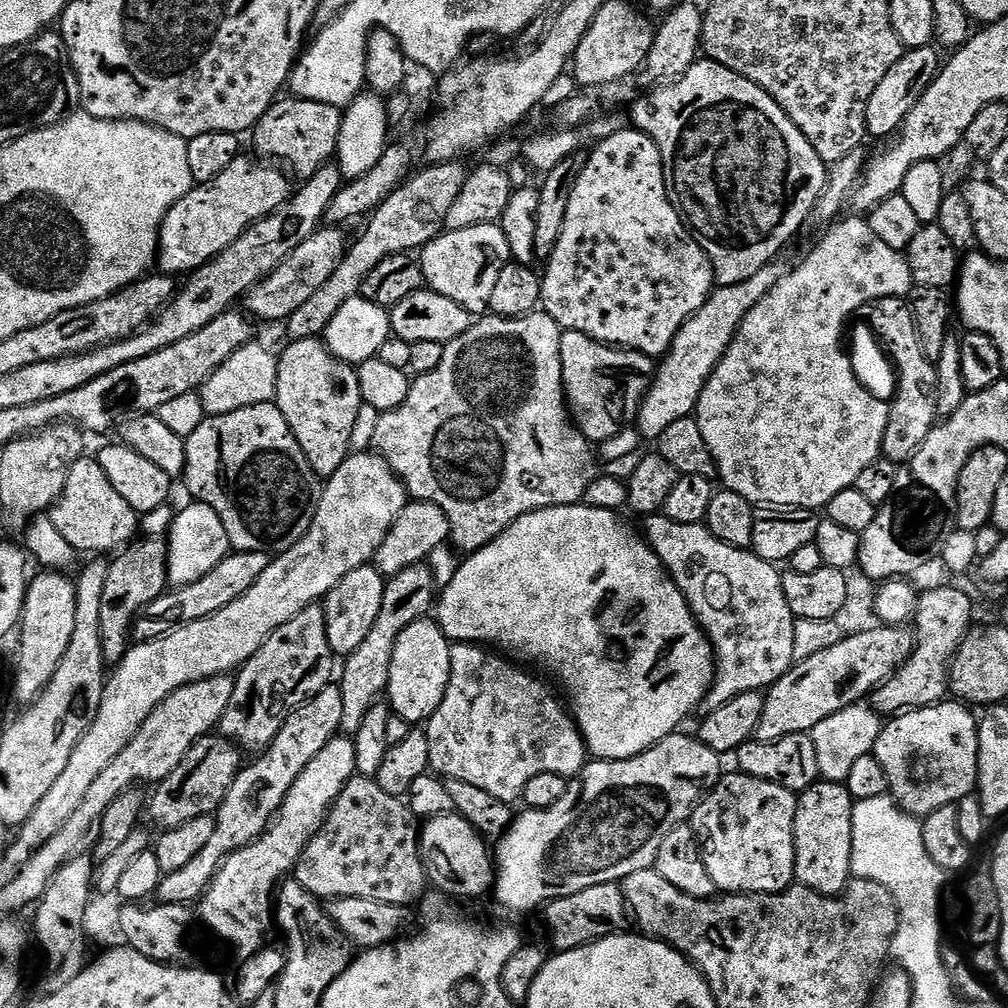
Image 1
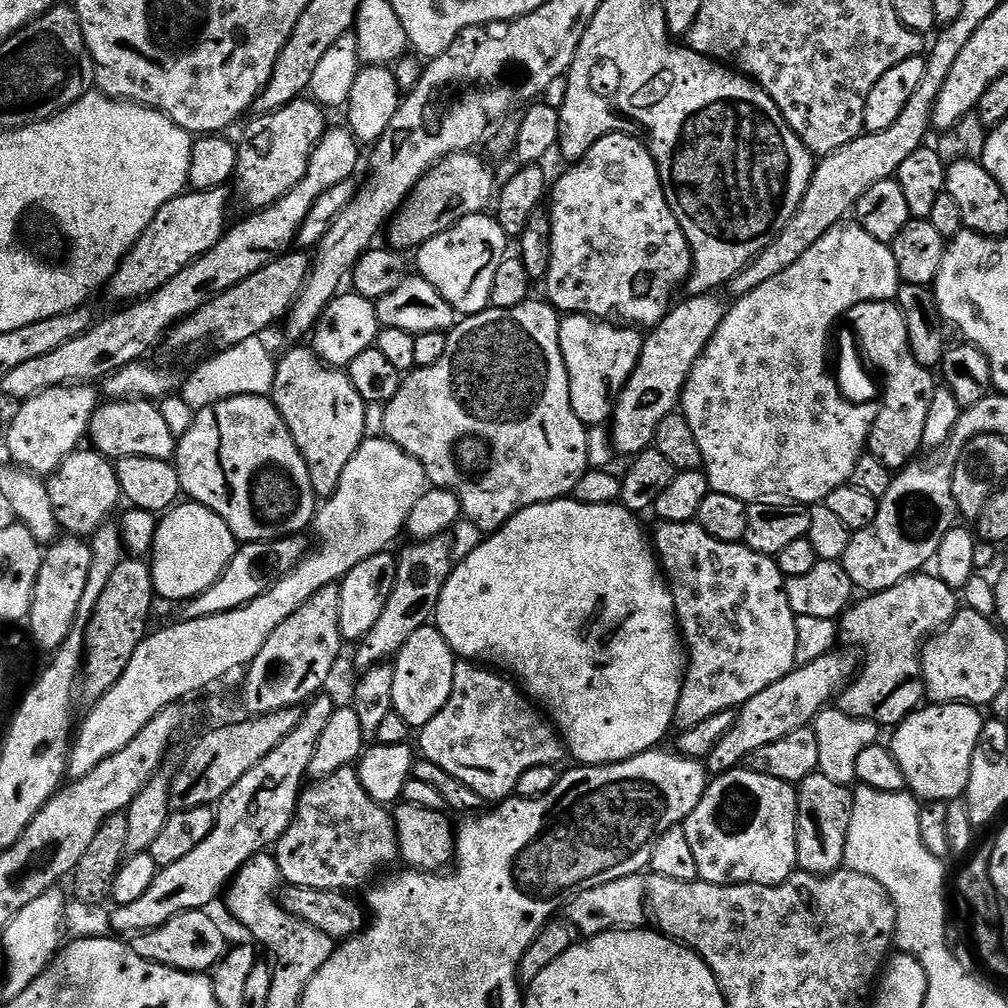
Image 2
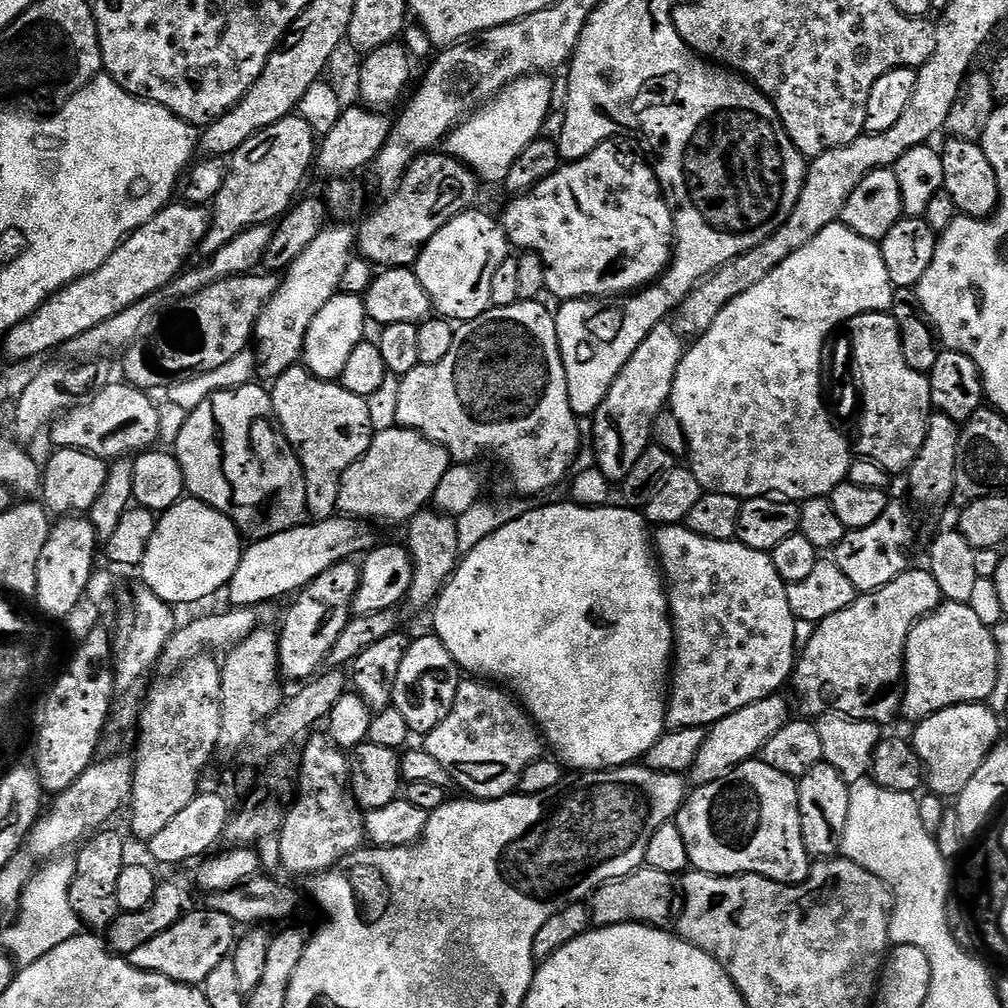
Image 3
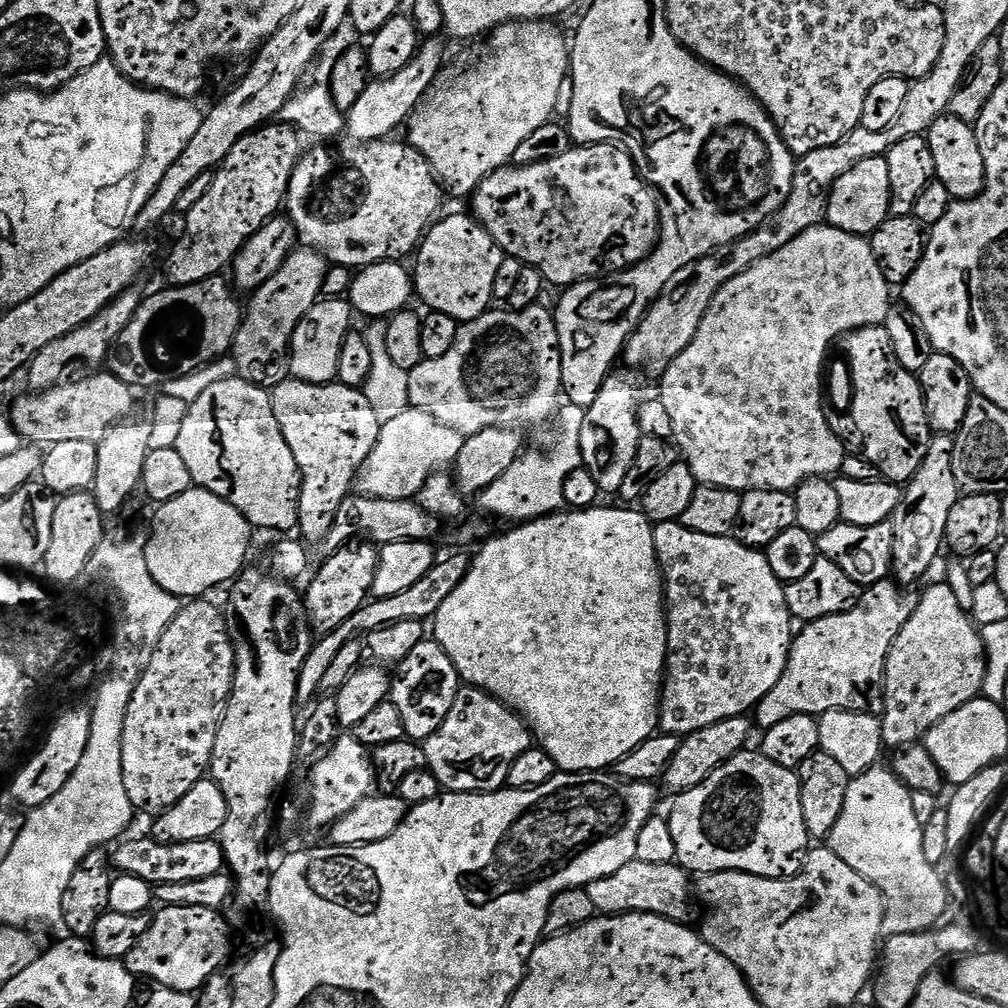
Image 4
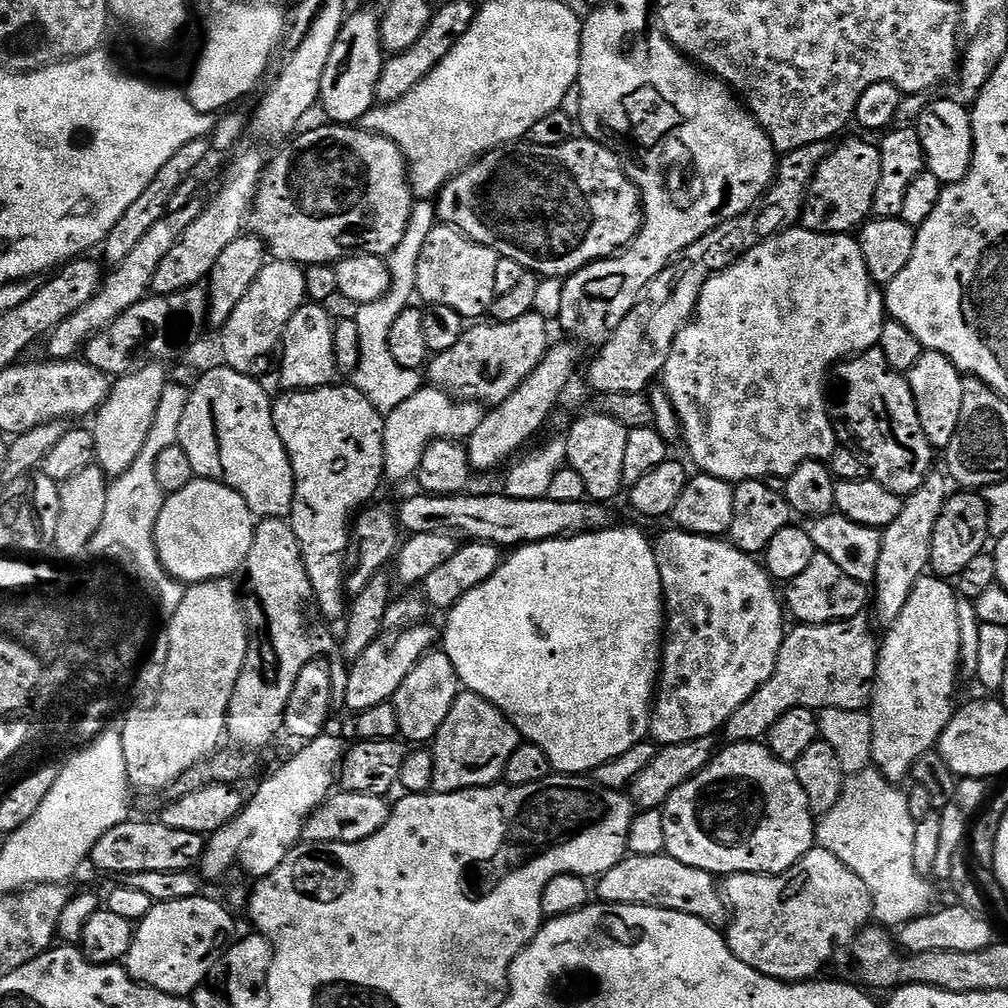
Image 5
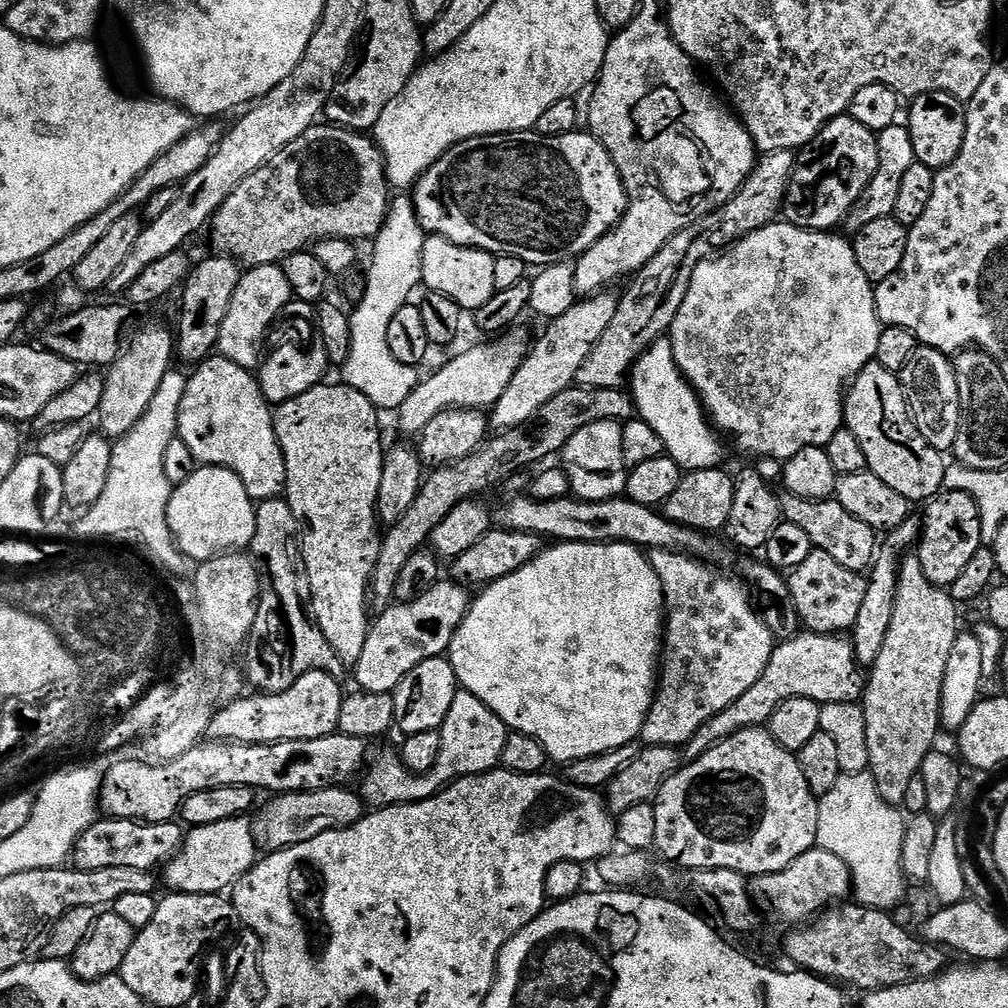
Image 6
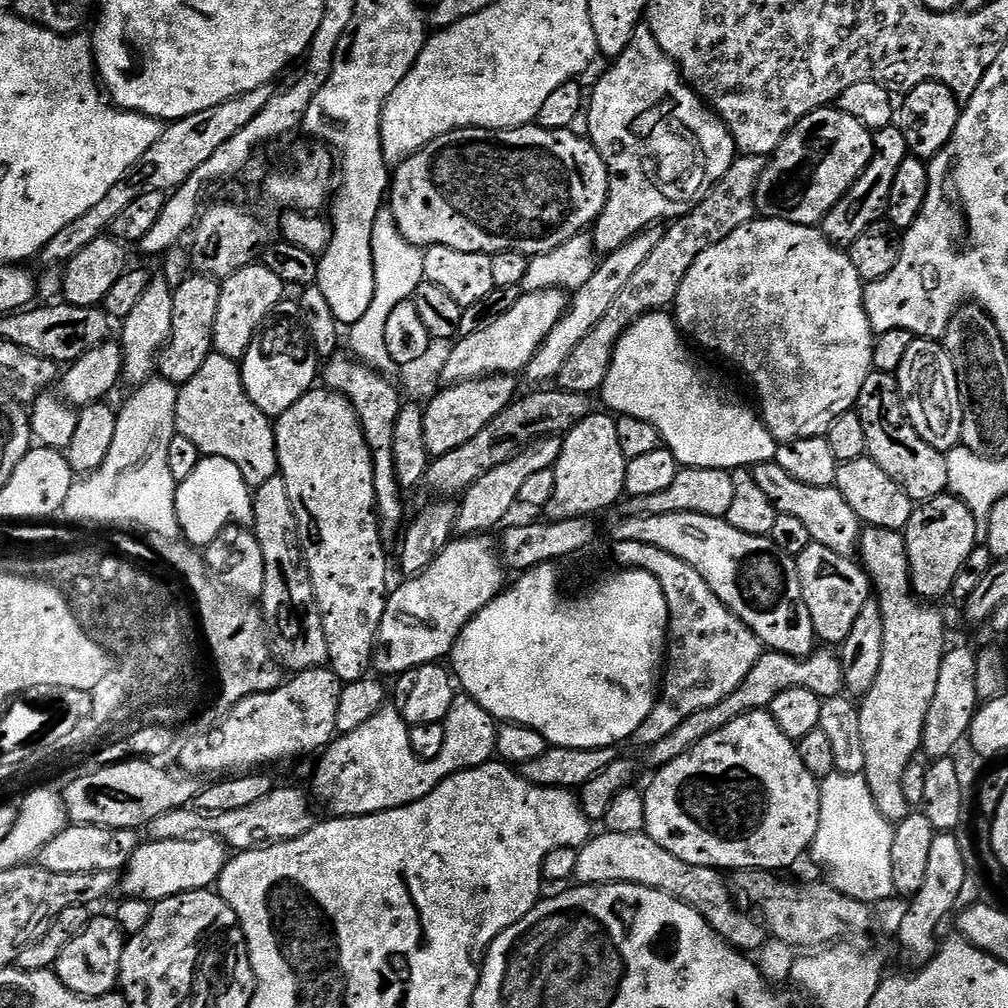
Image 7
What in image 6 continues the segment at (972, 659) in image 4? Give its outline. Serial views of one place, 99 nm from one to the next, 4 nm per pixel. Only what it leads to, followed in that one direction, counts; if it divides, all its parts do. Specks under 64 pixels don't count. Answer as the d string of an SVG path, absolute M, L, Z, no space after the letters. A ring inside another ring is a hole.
M914 554L905 555L900 562L894 618L890 618L882 654L872 664L862 697L870 749L868 771L888 804L903 805L910 778L920 775L922 762L934 751L932 743L942 732L942 682L958 633L956 611L951 591L934 586L923 573L922 562Z

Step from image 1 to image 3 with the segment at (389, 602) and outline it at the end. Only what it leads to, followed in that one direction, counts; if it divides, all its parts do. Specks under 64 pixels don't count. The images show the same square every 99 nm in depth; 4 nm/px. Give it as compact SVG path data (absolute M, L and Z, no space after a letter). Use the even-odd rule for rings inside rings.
M429 506L412 515L407 521L408 541L406 547L412 555L412 581L406 597L406 604L409 604L414 611L420 612L423 608L431 609L445 584L452 578L456 571L457 564L462 559L458 550L458 526L455 519L447 512L437 510Z

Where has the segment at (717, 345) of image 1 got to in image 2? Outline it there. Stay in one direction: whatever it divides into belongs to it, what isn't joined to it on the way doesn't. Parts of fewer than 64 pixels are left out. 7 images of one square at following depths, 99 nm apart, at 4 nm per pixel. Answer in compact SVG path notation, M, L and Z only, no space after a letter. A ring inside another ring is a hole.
M719 295L688 296L680 305L673 307L662 323L657 324L644 336L644 349L640 355L638 366L634 374L625 382L620 397L616 400L616 409L612 411L610 429L612 428L612 444L627 458L634 458L640 452L645 452L653 447L658 422L666 418L672 412L677 411L680 403L680 395L684 392L686 382L690 378L690 370L698 362L698 358L704 354L706 346L714 338L718 326L722 322L726 311L726 304L719 300Z

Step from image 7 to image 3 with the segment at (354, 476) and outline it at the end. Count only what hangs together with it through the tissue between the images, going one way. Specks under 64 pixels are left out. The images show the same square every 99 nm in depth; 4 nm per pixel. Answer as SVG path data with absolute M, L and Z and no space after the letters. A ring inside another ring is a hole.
M297 366L271 381L270 391L280 429L298 450L306 482L307 515L326 520L337 515L338 490L344 471L366 454L372 444L372 423L368 401L350 394L338 382L319 380L307 368Z

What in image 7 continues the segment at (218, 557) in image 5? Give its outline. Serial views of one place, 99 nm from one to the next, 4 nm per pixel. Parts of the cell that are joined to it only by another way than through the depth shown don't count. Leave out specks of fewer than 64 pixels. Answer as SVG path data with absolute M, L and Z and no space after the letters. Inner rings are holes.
M206 456L194 466L194 474L176 490L176 517L183 539L197 546L207 546L218 538L227 524L252 523L252 492L242 478L242 470L226 458Z

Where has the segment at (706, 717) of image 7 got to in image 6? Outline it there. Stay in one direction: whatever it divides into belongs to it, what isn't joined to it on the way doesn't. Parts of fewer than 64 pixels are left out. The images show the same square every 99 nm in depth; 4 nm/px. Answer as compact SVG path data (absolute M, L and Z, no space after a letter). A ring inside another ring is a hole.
M801 630L794 636L781 639L773 647L770 662L766 666L766 670L762 670L762 678L758 678L758 682L754 682L754 686L750 686L750 690L746 690L746 694L742 694L742 698L738 698L738 702L730 702L730 706L726 706L726 710L714 714L714 718L710 718L710 722L706 722L706 726L700 727L698 734L694 734L694 738L690 738L687 744L683 745L683 759L691 762L702 758L702 754L706 754L706 750L714 750L714 746L718 746L726 738L747 728L767 725L770 714L774 714L774 710L778 710L778 706L782 706L782 702L786 702L786 698L810 698L821 706L834 702L856 702L863 697L865 687L865 673L856 660L854 646L847 635Z

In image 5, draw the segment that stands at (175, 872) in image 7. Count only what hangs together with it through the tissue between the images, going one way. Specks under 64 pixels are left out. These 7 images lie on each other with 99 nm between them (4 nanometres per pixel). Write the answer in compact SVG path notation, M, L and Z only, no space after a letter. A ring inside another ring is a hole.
M325 734L307 741L301 747L304 748L301 752L294 753L277 772L270 773L257 786L256 793L250 796L243 810L229 824L207 837L204 855L198 863L199 875L205 881L222 879L235 864L240 864L241 870L249 872L252 878L266 877L274 870L278 870L278 866L282 866L286 854L290 854L290 850L301 843L304 821L308 819L311 812L318 810L318 806L327 802L337 787L340 765L344 763L346 751L346 744L343 744L345 741L339 735L337 736Z

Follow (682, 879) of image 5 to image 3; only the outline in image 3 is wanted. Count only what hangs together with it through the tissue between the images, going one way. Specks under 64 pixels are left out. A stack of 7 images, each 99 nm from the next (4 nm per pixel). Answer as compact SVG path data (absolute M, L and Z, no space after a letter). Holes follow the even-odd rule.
M641 866L617 880L607 880L590 897L593 925L605 928L619 924L651 924L653 928L664 928L667 920L674 916L672 884L673 877L647 866Z

